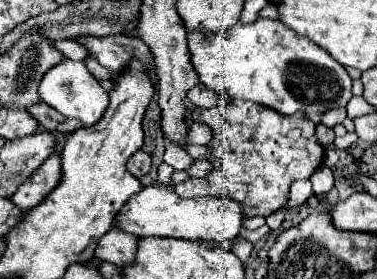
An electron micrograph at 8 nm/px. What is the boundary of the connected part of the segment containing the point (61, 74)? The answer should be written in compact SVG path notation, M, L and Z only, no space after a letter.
M64 60L62 64L54 66L46 76L42 78L42 84L38 88L42 102L52 106L54 110L62 112L62 116L78 118L82 126L94 126L108 108L108 92L100 86L100 82L88 72L84 62Z

